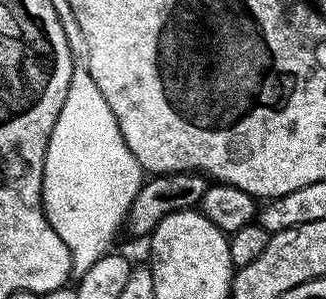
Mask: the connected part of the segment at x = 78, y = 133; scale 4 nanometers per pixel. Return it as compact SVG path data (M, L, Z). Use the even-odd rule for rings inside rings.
M75 31L71 37L73 56L73 74L67 91L67 99L63 103L63 111L59 111L59 119L55 119L55 127L51 131L51 139L47 143L47 155L43 167L41 180L41 203L45 211L45 218L55 227L55 235L67 243L67 251L73 260L73 277L80 279L100 257L105 256L114 248L113 240L117 232L122 232L129 216L129 208L139 195L143 184L143 170L141 164L131 155L131 147L123 139L119 131L119 123L107 107L107 99L103 99L103 91L91 79L87 51L87 39L83 33Z

